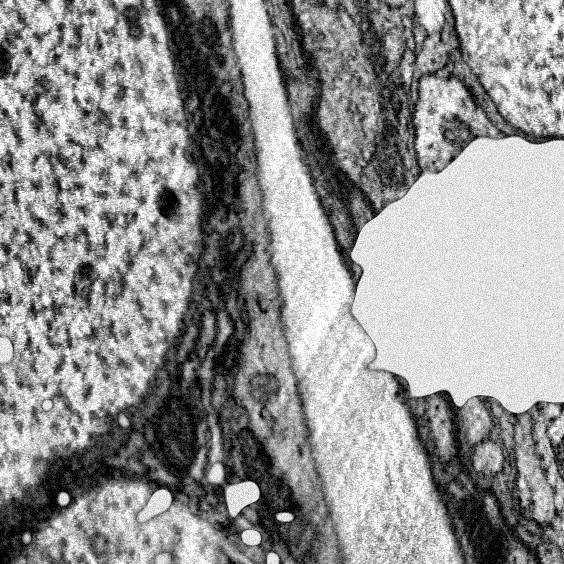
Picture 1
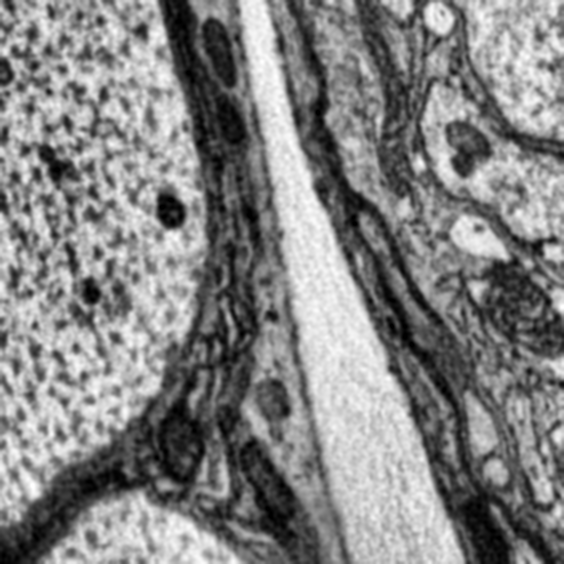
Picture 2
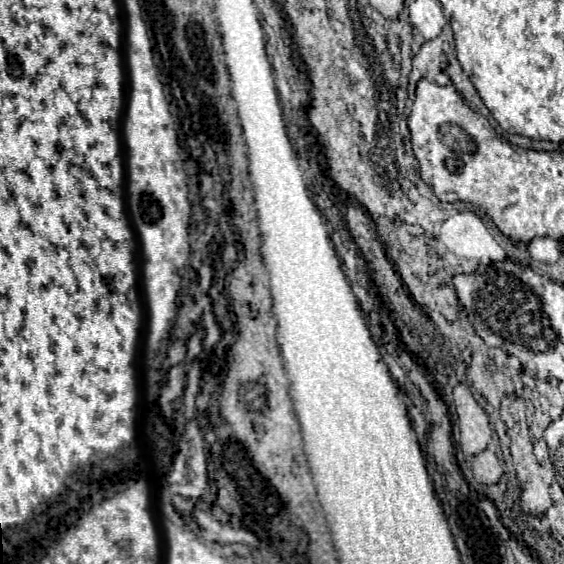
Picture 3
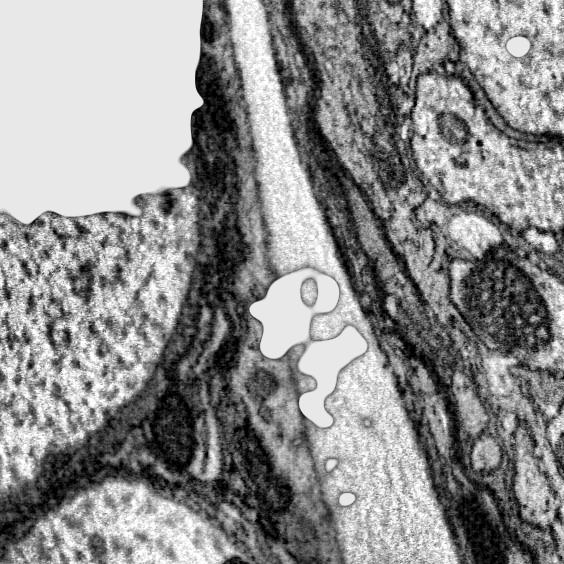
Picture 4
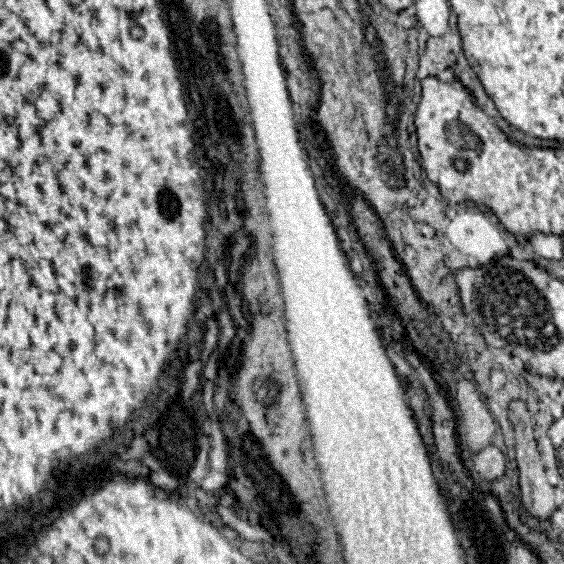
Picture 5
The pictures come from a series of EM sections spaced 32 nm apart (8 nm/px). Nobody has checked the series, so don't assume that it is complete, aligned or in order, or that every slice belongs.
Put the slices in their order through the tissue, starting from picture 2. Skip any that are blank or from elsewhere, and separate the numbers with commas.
2, 3, 5, 1, 4

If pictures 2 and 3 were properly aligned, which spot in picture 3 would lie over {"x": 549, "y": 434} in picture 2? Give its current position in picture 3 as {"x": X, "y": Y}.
{"x": 544, "y": 434}

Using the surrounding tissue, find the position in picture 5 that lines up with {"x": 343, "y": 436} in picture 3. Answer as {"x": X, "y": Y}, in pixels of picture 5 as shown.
{"x": 351, "y": 435}

